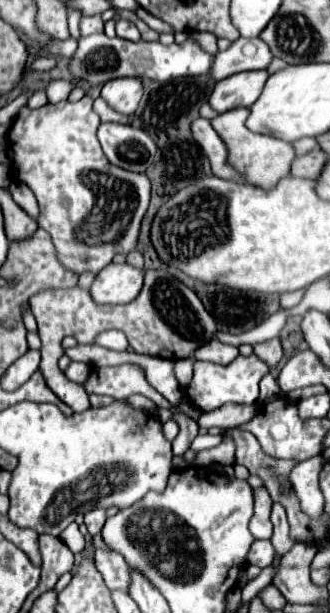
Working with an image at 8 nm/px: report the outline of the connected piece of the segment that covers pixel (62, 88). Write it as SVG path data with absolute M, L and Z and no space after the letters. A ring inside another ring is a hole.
M51 80L47 84L47 98L49 98L49 102L67 100L69 92L71 92L71 82L67 82L67 80Z

